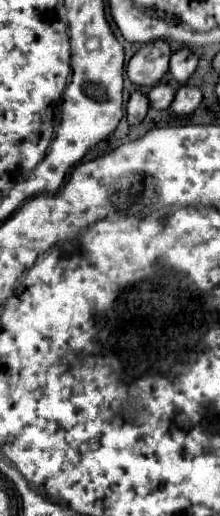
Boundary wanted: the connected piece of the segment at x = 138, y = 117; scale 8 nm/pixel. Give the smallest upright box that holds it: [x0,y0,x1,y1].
[126,91,150,125]

